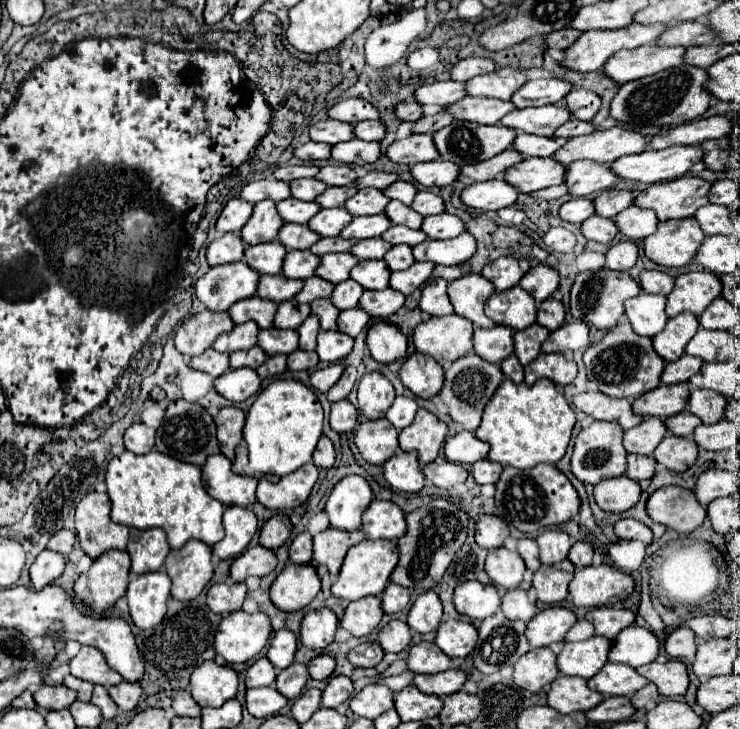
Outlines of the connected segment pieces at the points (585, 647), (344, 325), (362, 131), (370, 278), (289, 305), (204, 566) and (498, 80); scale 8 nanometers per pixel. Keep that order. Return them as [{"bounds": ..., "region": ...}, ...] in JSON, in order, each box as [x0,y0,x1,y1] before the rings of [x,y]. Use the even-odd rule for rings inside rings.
[{"bounds":[557,637,611,679],"region":[[[589,637],[577,643],[565,643],[563,651],[557,655],[557,667],[565,675],[591,679],[607,663],[611,641],[605,637]]]},{"bounds":[337,307,369,339],"region":[[[355,307],[355,309],[347,309],[347,311],[339,313],[337,329],[355,339],[367,323],[369,323],[369,315],[361,307]]]},{"bounds":[353,121,385,141],"region":[[[361,121],[353,127],[353,133],[363,141],[381,141],[385,137],[385,127],[381,121]]]},{"bounds":[351,261,389,289],"region":[[[361,261],[353,267],[351,279],[363,289],[385,289],[389,287],[389,267],[385,261]]]},{"bounds":[273,299,311,329],"region":[[[295,299],[279,303],[273,327],[277,327],[277,329],[297,329],[303,323],[303,319],[309,317],[309,313],[311,313],[309,305],[301,305]]]},{"bounds":[165,541,213,601],"region":[[[187,541],[165,559],[165,571],[171,577],[171,595],[179,601],[193,601],[213,577],[211,547],[201,541]]]},{"bounds":[465,69,525,99],"region":[[[495,69],[493,73],[487,75],[477,75],[465,83],[467,95],[477,95],[477,97],[493,97],[493,99],[509,99],[517,87],[525,83],[523,71],[517,69]]]}]

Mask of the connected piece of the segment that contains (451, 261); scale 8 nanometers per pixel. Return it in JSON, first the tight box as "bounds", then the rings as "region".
{"bounds":[413,233,477,265],"region":[[[469,233],[445,241],[425,239],[423,243],[413,247],[413,257],[415,261],[431,261],[435,265],[455,265],[469,259],[477,249],[475,245],[477,243]]]}

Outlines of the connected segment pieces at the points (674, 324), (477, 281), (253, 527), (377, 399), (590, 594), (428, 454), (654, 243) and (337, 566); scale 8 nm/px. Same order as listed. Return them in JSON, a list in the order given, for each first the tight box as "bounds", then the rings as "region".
[{"bounds":[653,313,699,361],"region":[[[681,313],[673,319],[667,321],[665,329],[653,337],[653,347],[655,351],[665,359],[665,361],[675,361],[683,355],[685,345],[689,339],[695,335],[699,327],[699,321],[693,313]]]},{"bounds":[447,273,495,327],"region":[[[469,273],[449,283],[447,293],[451,299],[451,305],[455,307],[455,313],[469,319],[475,327],[493,327],[495,323],[483,313],[485,301],[495,291],[493,283],[487,281],[483,275]]]},{"bounds":[213,507,257,559],"region":[[[227,507],[223,513],[225,537],[213,545],[215,559],[231,559],[241,555],[257,531],[257,517],[251,507]]]},{"bounds":[359,373,395,419],"region":[[[369,373],[359,381],[359,413],[365,419],[379,419],[385,417],[387,409],[395,401],[395,389],[385,375]]]},{"bounds":[569,563,633,603],"region":[[[603,563],[599,567],[583,567],[569,585],[573,603],[617,603],[633,593],[631,575]]]},{"bounds":[399,409,449,465],"region":[[[419,409],[415,421],[399,433],[399,445],[403,451],[417,451],[419,463],[427,465],[437,459],[447,431],[449,429],[441,419],[425,409]]]},{"bounds":[643,217,705,267],"region":[[[695,217],[671,219],[659,223],[657,231],[645,239],[643,251],[661,267],[685,267],[693,261],[703,239],[705,233]]]},{"bounds":[313,529,365,575],"region":[[[325,529],[313,537],[313,557],[321,565],[325,565],[331,575],[337,575],[341,571],[341,565],[349,547],[361,543],[363,539],[365,537],[361,531]]]}]

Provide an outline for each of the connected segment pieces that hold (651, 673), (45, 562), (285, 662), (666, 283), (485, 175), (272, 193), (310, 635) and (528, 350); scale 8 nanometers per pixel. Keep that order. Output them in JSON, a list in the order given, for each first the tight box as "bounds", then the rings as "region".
[{"bounds":[637,659,689,697],"region":[[[669,659],[667,663],[653,661],[653,663],[647,663],[647,665],[641,665],[637,671],[645,679],[655,683],[659,693],[667,695],[667,697],[685,695],[685,691],[689,687],[687,667],[681,661],[677,661],[677,659]]]},{"bounds":[31,551,65,591],"region":[[[43,551],[41,555],[37,555],[35,563],[31,565],[31,581],[33,581],[33,587],[37,591],[41,591],[43,587],[51,585],[61,573],[63,573],[63,567],[65,567],[65,559],[63,555],[57,555],[53,551]]]},{"bounds":[267,629,297,669],"region":[[[279,629],[269,645],[267,657],[269,661],[277,667],[277,669],[285,669],[293,663],[295,657],[295,649],[297,649],[297,637],[295,633],[291,633],[289,629]]]},{"bounds":[639,271,673,295],"region":[[[643,271],[639,275],[639,285],[645,293],[669,295],[673,289],[673,277],[669,277],[663,271]]]},{"bounds":[461,147,523,181],"region":[[[509,147],[503,153],[487,159],[487,161],[479,161],[479,163],[473,163],[473,165],[463,165],[461,167],[461,179],[469,177],[471,181],[489,181],[489,179],[495,179],[497,175],[501,175],[511,165],[519,163],[521,159],[523,157],[517,155],[513,151],[513,147]]]},{"bounds":[241,179,291,205],"region":[[[261,179],[261,181],[251,181],[249,185],[243,187],[241,191],[241,199],[245,199],[247,203],[255,205],[263,199],[271,199],[271,201],[281,201],[291,197],[289,185],[285,181],[277,181],[277,179]]]},{"bounds":[301,609,339,649],"region":[[[331,609],[309,611],[301,621],[301,643],[309,649],[325,649],[333,643],[337,623],[339,619]]]},{"bounds":[513,323,549,365],"region":[[[533,323],[531,327],[523,331],[515,331],[513,341],[515,341],[515,355],[521,365],[531,363],[539,353],[541,353],[541,343],[549,337],[549,331],[541,327],[539,323]]]}]

